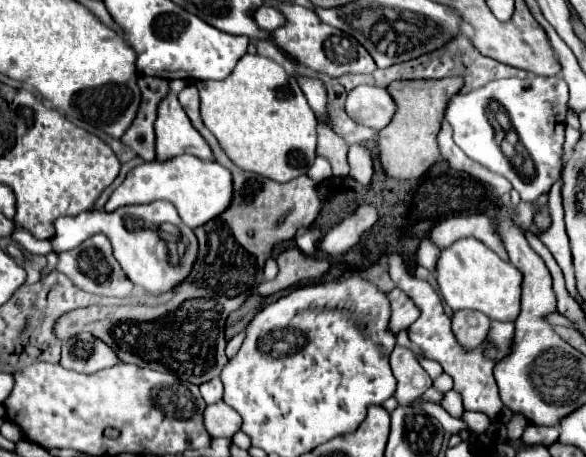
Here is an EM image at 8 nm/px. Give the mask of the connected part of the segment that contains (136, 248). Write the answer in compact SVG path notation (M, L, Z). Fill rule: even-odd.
M153 201L149 205L135 205L135 207L121 207L115 213L103 213L103 211L89 211L89 213L79 213L77 217L61 217L61 227L59 227L59 219L55 221L55 235L51 239L53 251L61 253L65 249L73 249L77 247L81 241L89 239L95 233L105 233L113 245L113 253L115 259L121 263L123 271L127 273L127 277L143 287L149 295L163 295L173 291L175 287L181 285L181 281L185 281L185 277L189 277L189 273L193 271L195 259L197 259L197 237L193 233L193 229L189 229L181 217L177 215L177 209L167 203L167 201Z

